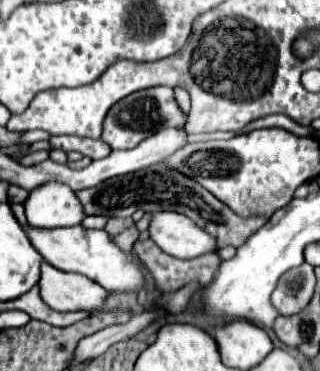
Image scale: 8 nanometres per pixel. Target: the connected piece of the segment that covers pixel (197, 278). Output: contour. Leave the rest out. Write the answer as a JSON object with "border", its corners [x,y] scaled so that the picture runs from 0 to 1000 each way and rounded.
{"border":[[[469,642],[431,647],[419,658],[419,679],[444,701],[444,712],[463,722],[488,765],[506,776],[506,787],[538,787],[588,760],[650,760],[650,749],[669,749],[688,695],[681,685],[644,685],[631,695],[606,701],[563,701],[531,685],[513,685],[494,658]]]}

